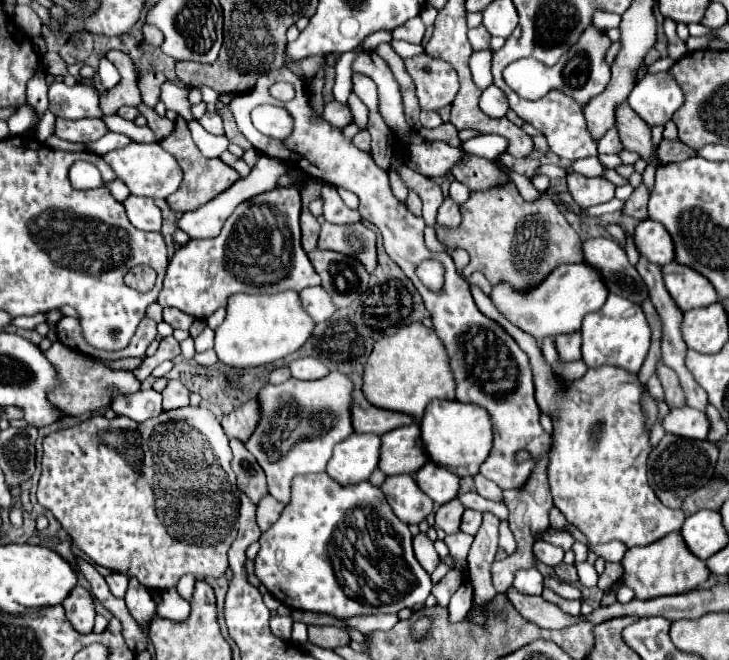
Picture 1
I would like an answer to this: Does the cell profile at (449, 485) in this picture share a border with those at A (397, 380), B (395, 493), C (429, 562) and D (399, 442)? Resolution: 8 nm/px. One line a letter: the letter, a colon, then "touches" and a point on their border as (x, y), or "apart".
A: apart
B: touches (422, 489)
C: apart
D: touches (421, 466)

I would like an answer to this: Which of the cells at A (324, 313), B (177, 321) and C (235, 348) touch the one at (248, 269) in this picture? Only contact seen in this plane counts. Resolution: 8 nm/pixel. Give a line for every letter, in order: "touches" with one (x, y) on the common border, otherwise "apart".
A: touches (310, 286)
B: touches (180, 310)
C: touches (260, 293)

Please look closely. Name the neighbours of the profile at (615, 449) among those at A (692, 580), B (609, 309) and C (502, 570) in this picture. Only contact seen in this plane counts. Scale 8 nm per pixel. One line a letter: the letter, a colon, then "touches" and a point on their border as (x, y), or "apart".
A: touches (655, 540)
B: touches (614, 366)
C: touches (547, 479)

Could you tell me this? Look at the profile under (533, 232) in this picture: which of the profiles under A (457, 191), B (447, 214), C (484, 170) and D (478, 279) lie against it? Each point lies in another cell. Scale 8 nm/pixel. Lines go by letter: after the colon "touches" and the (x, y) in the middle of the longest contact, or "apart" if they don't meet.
A: touches (466, 199)
B: touches (457, 224)
C: touches (492, 186)
D: touches (482, 274)

